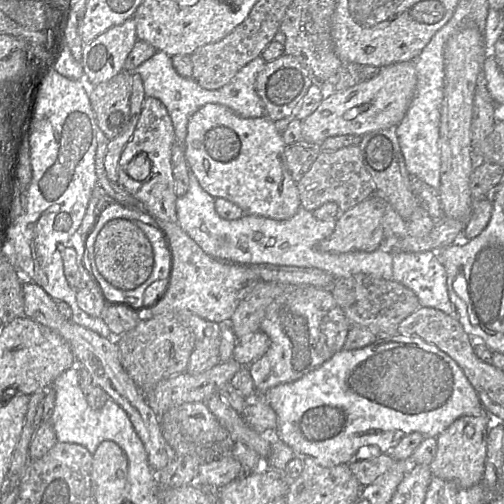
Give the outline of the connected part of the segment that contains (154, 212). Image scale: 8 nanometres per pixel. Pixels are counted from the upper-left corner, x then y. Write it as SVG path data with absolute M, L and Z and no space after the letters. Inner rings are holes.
M146 97L132 139L124 148L118 166L118 181L125 190L142 203L143 210L156 221L178 222L176 212L177 195L172 168L172 146L176 142L174 126L165 105L154 97ZM140 153L147 154L151 161L151 173L145 180L138 181L129 175L130 162Z

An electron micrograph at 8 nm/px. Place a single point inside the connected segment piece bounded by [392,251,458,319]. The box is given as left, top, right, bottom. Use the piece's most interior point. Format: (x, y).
(423, 273)

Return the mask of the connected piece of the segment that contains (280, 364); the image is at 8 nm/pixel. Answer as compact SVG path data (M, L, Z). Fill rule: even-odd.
M301 287L299 295L291 302L273 302L267 309L260 325L260 331L267 334L271 344L267 352L249 365L256 391L265 394L271 388L293 382L321 366L343 349L351 328L343 310L338 306L330 289Z

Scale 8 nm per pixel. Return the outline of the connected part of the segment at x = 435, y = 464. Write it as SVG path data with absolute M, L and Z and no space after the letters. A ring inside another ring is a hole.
M487 413L461 416L437 438L437 452L429 464L433 476L455 483L462 488L472 487L482 481L486 463L487 436L492 417Z

